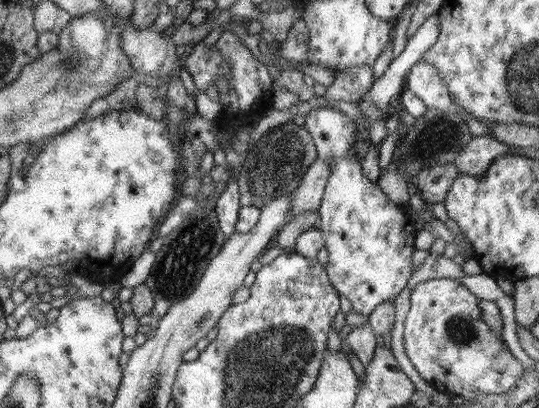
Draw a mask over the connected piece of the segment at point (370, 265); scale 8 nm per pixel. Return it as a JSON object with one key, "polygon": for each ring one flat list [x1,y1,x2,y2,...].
{"polygon":[[320,105,305,115,304,128,311,134,319,159,330,165,330,174,324,194,318,207,321,219,321,234,324,246,328,251,326,272,332,286,339,295,345,295,352,303,353,311,361,315,369,315,379,303,394,301,401,290,408,285,408,279,415,275,412,269,412,253,416,234,416,215,409,205,391,202,381,191,377,182,369,180,361,170,363,157,358,157,354,141,356,140,356,122,337,107]]}

